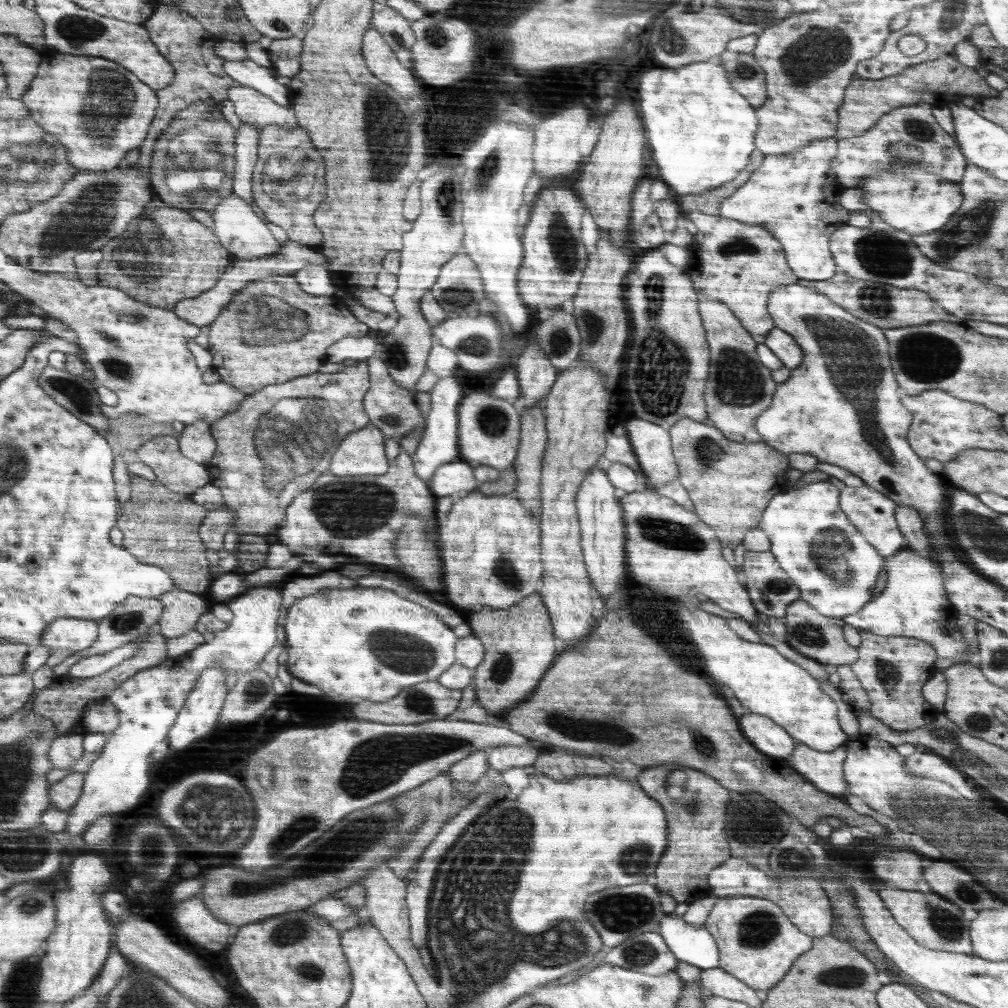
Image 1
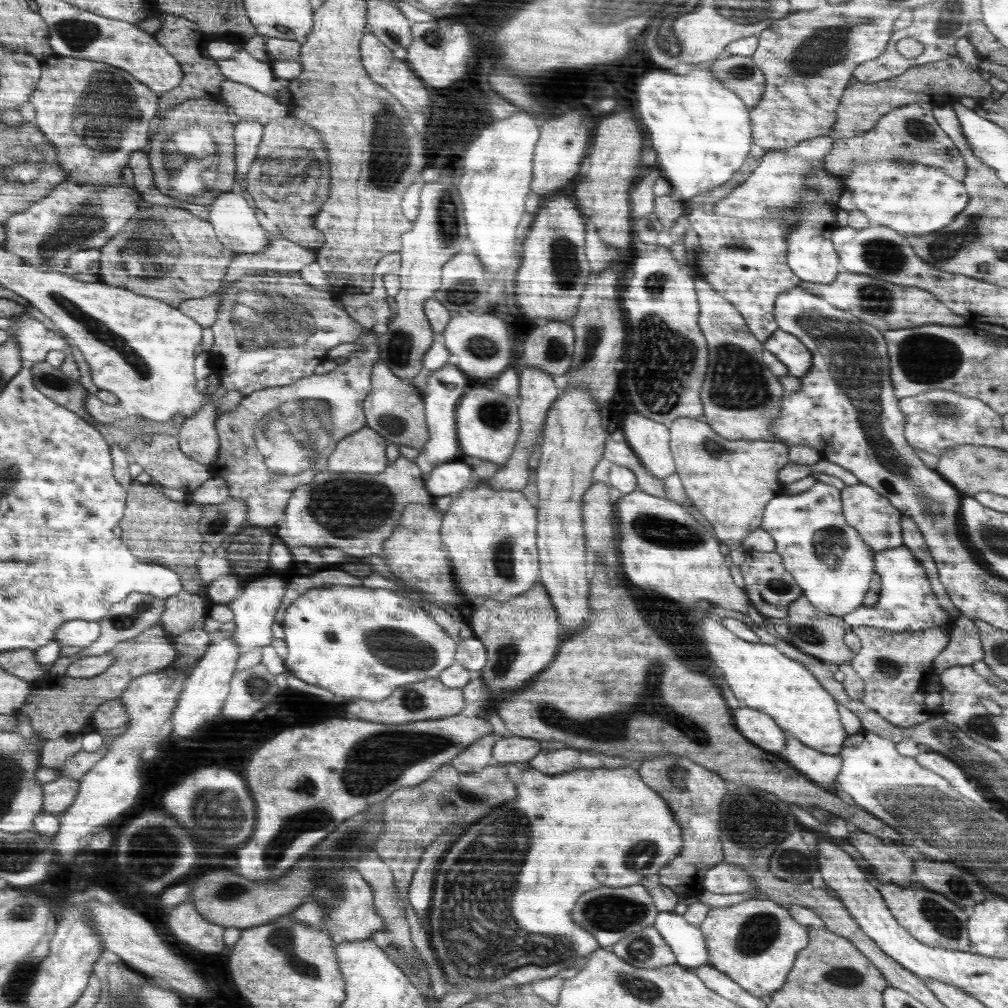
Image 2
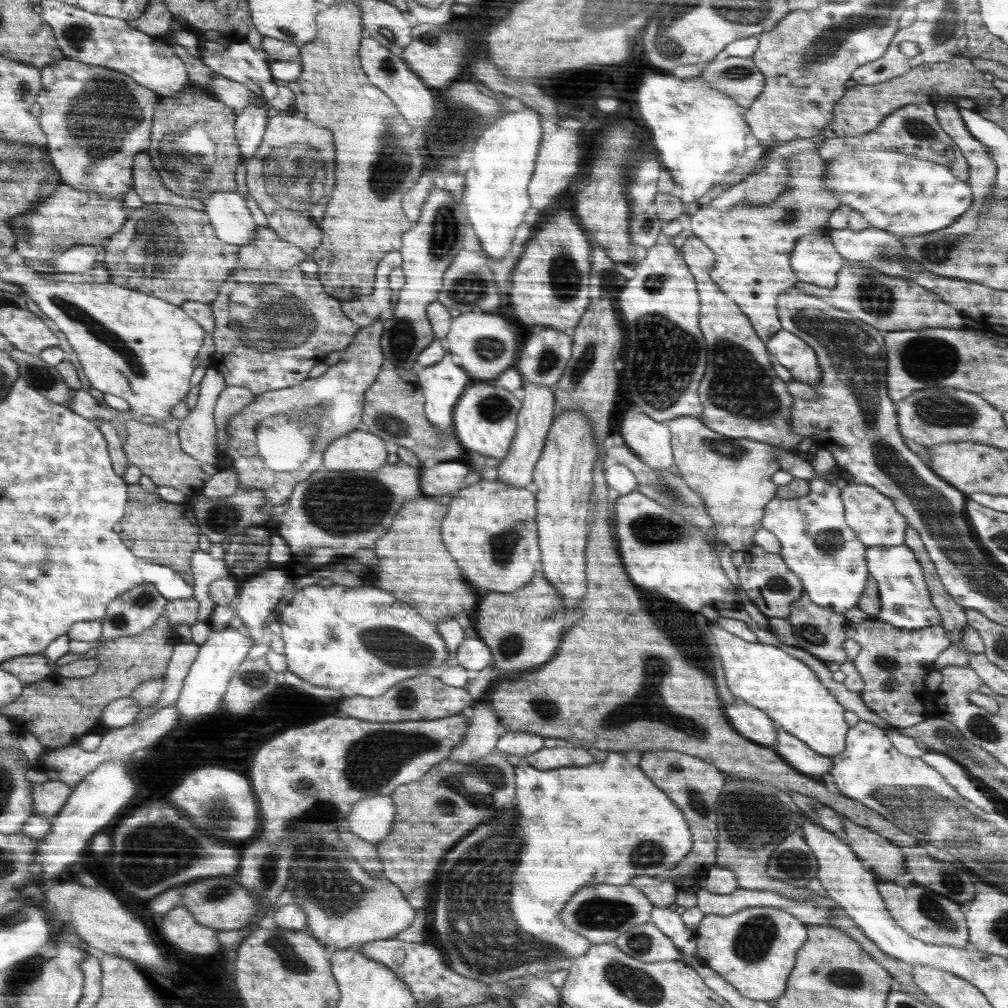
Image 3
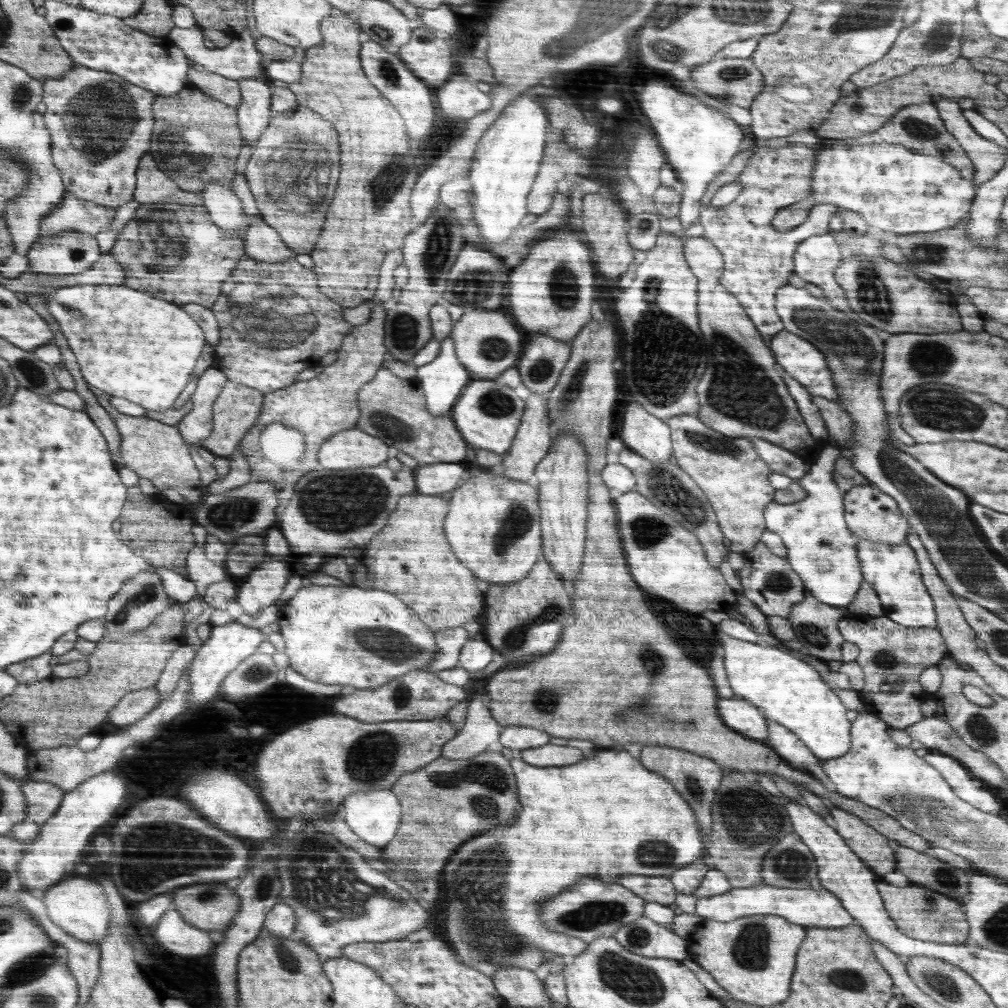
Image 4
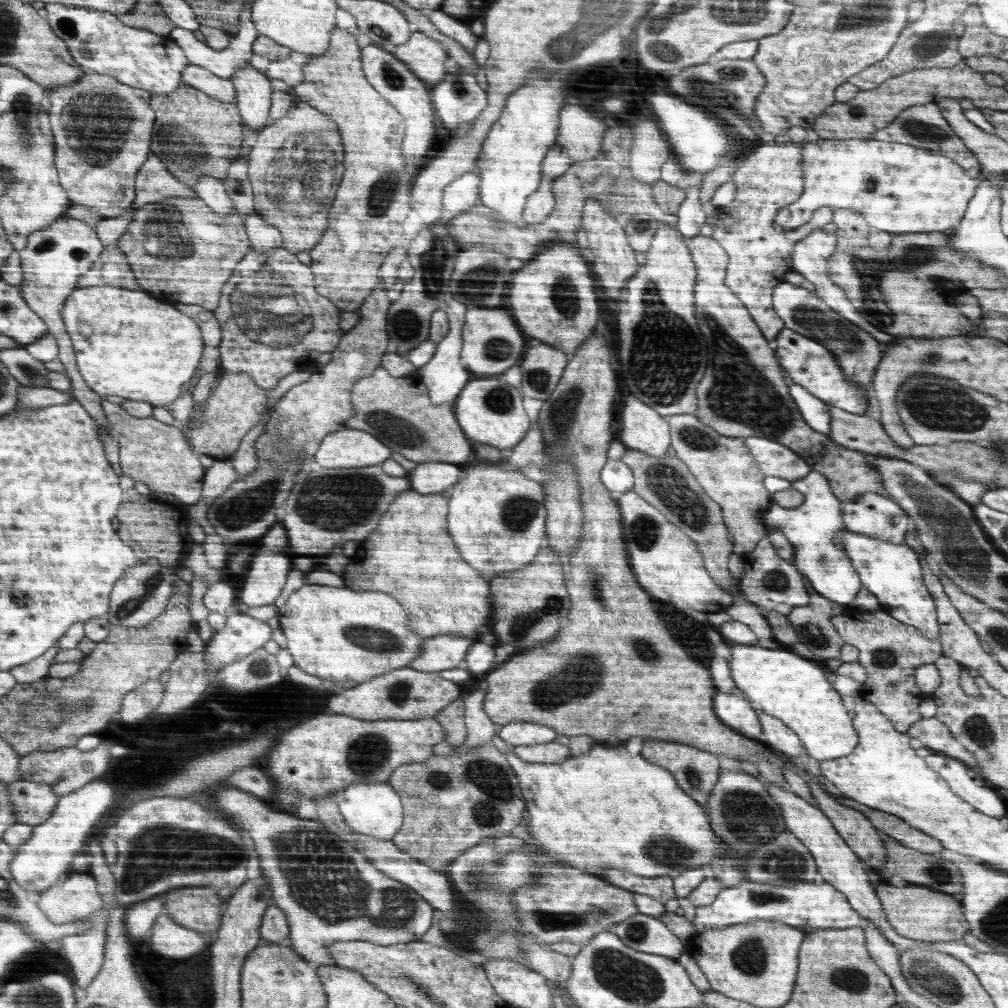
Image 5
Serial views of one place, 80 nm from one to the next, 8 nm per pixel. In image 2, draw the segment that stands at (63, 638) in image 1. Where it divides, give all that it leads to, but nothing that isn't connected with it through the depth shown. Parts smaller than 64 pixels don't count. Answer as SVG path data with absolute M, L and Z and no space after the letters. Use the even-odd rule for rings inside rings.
M72 620L57 628L57 642L61 646L89 647L101 636L101 625L98 621Z

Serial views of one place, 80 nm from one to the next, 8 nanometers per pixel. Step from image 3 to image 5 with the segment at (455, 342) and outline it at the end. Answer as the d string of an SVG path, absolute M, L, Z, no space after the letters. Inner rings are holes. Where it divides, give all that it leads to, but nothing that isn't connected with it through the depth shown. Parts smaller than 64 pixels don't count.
M468 308L465 312L465 326L462 327L462 341L465 342L462 348L462 361L466 363L466 368L474 374L482 374L482 376L498 376L512 368L512 366L520 364L524 354L524 338L520 334L520 328L514 320L508 318L508 314L504 310L498 308Z

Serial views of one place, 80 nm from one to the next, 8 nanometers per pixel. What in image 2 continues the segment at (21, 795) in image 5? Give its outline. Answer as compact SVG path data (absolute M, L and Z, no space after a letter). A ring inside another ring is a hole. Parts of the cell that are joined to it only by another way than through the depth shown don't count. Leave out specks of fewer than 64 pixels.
M60 777L54 782L42 785L44 789L44 812L62 814L73 806L80 784L70 777Z

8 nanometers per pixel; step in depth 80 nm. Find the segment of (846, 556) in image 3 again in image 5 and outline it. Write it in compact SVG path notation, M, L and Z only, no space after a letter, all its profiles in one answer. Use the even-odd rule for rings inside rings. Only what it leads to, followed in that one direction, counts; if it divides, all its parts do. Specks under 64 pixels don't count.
M811 471L808 476L790 482L790 486L804 494L804 502L796 508L784 508L772 502L764 512L763 523L766 527L775 526L794 547L791 562L820 596L848 606L863 586L850 557L837 541L845 531L841 519L842 502L832 492L830 483L820 472Z

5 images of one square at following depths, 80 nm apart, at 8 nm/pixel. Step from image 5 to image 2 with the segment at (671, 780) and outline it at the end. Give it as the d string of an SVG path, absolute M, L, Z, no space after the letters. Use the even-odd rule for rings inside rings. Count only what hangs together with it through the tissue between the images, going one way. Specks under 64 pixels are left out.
M625 766L616 769L607 769L606 767L586 768L576 770L576 772L563 772L562 774L543 773L534 768L522 770L522 783L518 785L517 798L513 801L502 803L496 808L496 811L486 816L486 820L478 820L476 824L472 826L468 828L470 832L466 830L464 834L458 837L460 840L458 840L458 838L455 840L437 865L436 872L438 872L438 874L434 876L434 878L436 878L436 884L434 884L434 898L432 898L432 910L430 910L430 916L432 916L432 918L430 918L430 930L432 930L432 934L429 936L429 944L435 954L435 958L440 964L441 970L445 974L445 978L447 978L451 984L455 984L455 986L462 986L462 990L467 986L470 988L470 992L476 992L476 994L499 994L500 992L505 992L505 994L509 995L509 993L514 993L514 991L523 984L530 984L537 980L554 977L555 974L561 970L568 970L570 968L574 971L577 969L578 966L582 965L582 963L588 959L589 955L600 948L600 945L598 944L597 937L595 937L593 933L588 932L588 930L582 928L581 925L573 922L573 908L576 906L576 900L580 899L580 896L582 896L584 892L594 890L594 888L631 886L639 884L644 878L658 874L658 871L662 867L665 867L665 864L668 864L670 860L676 858L676 856L680 854L682 842L684 842L682 841L682 829L678 827L678 822L674 821L674 813L670 813L670 809L665 803L665 800L657 792L654 792L654 789L650 787L646 788L646 784L642 782L638 771L634 771L634 769Z

